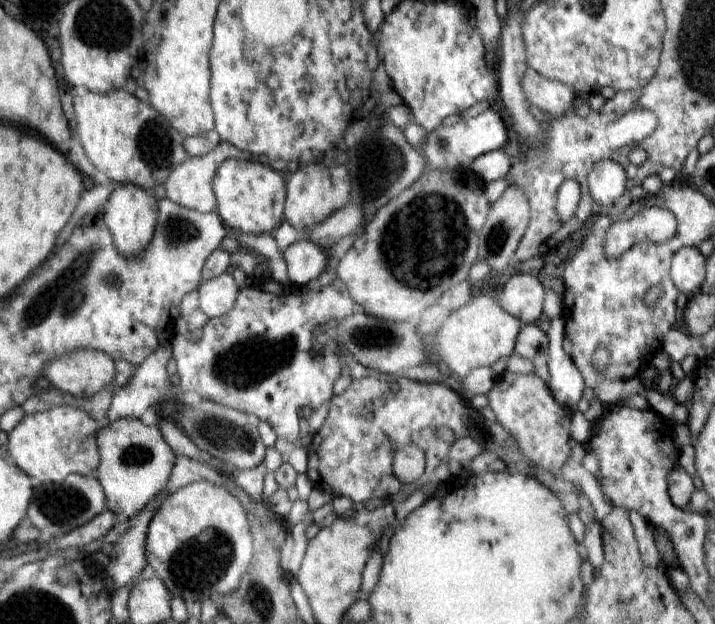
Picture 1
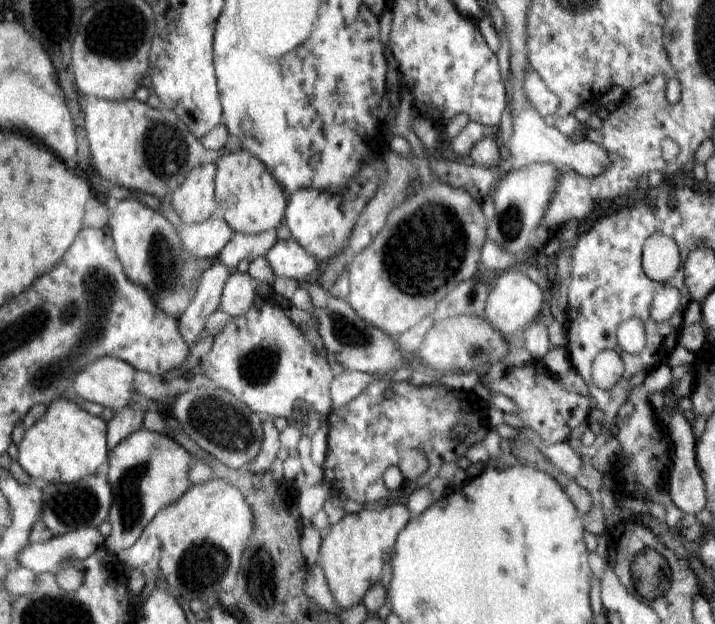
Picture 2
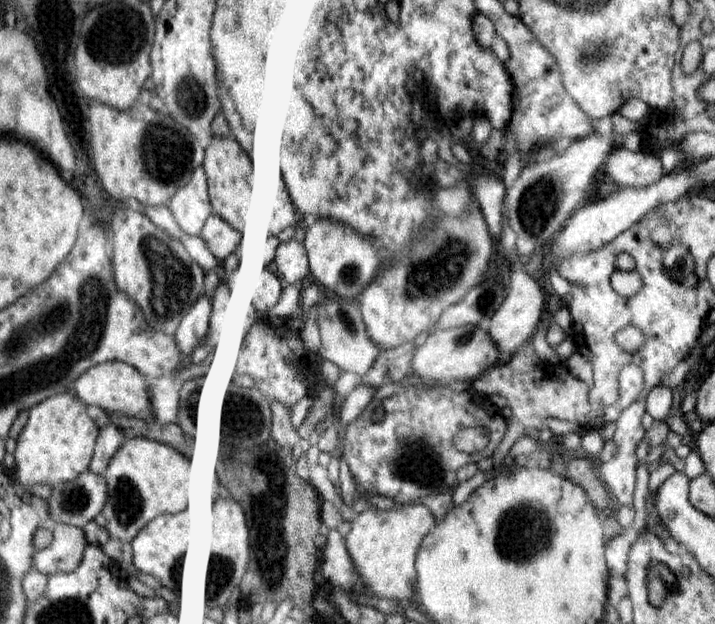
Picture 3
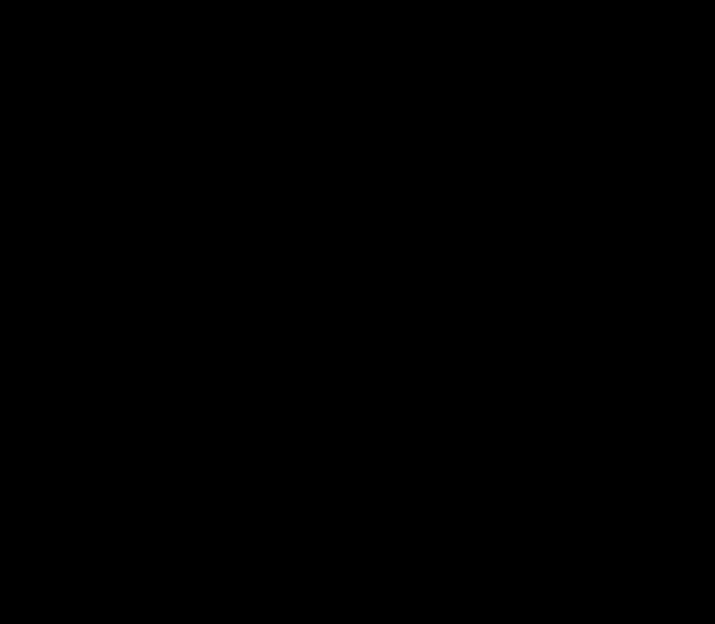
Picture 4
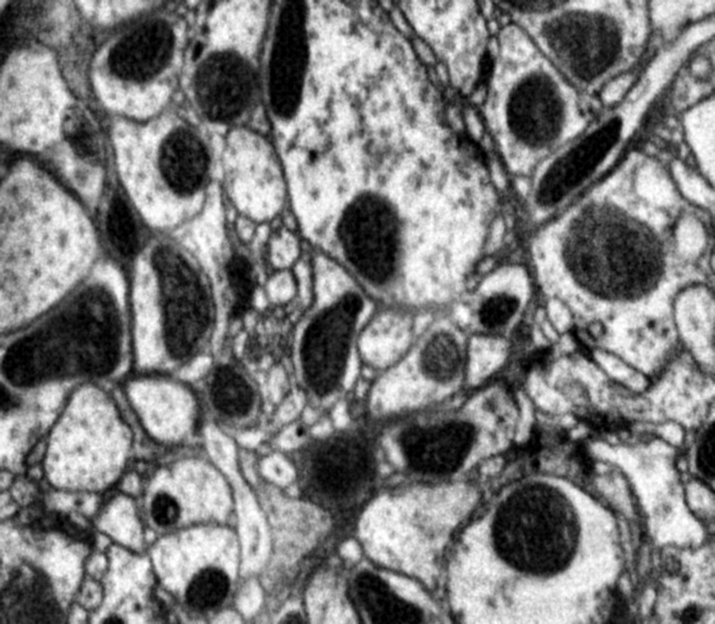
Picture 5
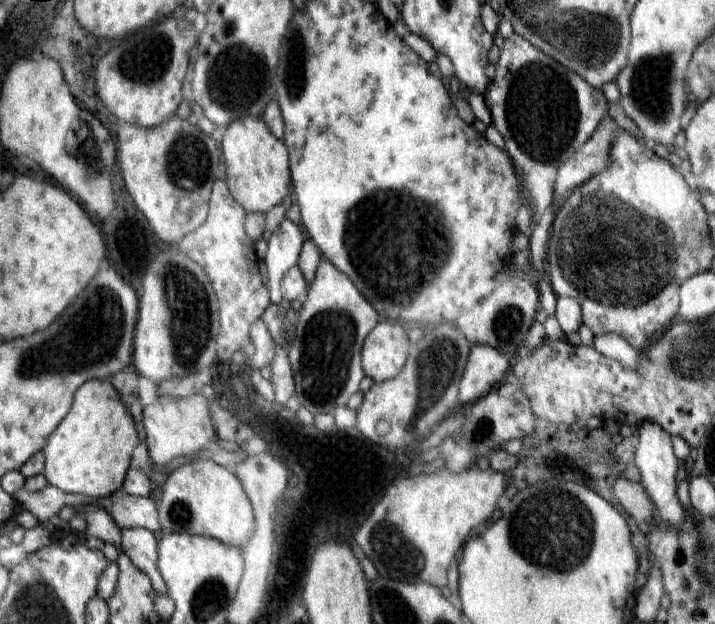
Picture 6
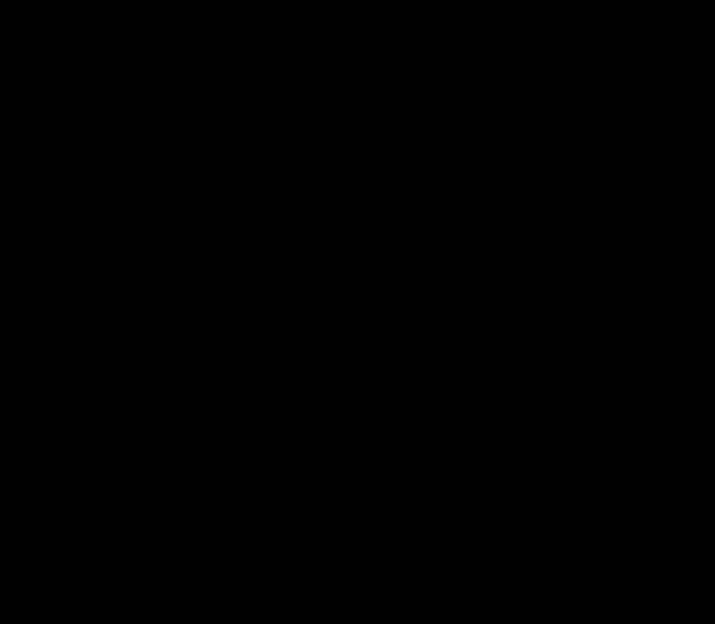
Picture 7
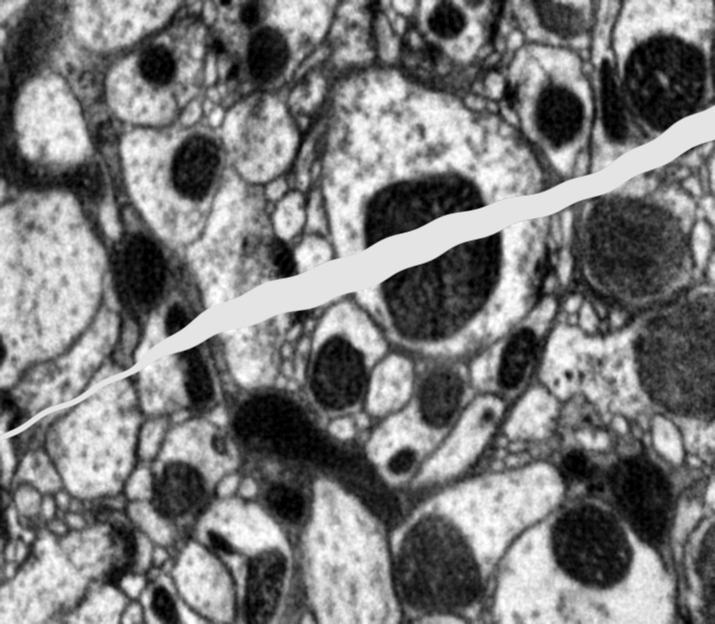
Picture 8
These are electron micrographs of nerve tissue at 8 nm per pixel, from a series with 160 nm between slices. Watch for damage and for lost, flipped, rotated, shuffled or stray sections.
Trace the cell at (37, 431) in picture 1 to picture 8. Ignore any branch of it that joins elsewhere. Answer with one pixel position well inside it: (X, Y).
(93, 449)

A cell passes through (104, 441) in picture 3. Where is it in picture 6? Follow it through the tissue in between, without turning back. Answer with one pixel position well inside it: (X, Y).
(140, 545)

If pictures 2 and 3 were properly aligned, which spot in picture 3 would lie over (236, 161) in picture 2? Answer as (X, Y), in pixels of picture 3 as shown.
(225, 159)

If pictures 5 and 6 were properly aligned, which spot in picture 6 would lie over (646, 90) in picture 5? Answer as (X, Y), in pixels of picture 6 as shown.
(646, 90)

